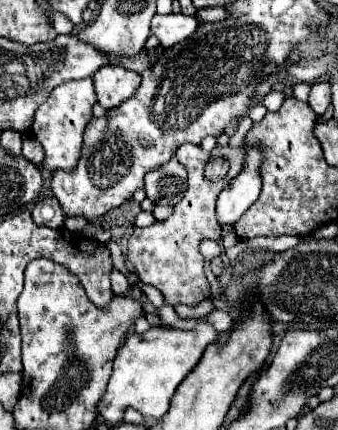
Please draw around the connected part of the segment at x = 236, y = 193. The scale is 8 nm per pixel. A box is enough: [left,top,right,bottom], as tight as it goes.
[217,146,265,226]

